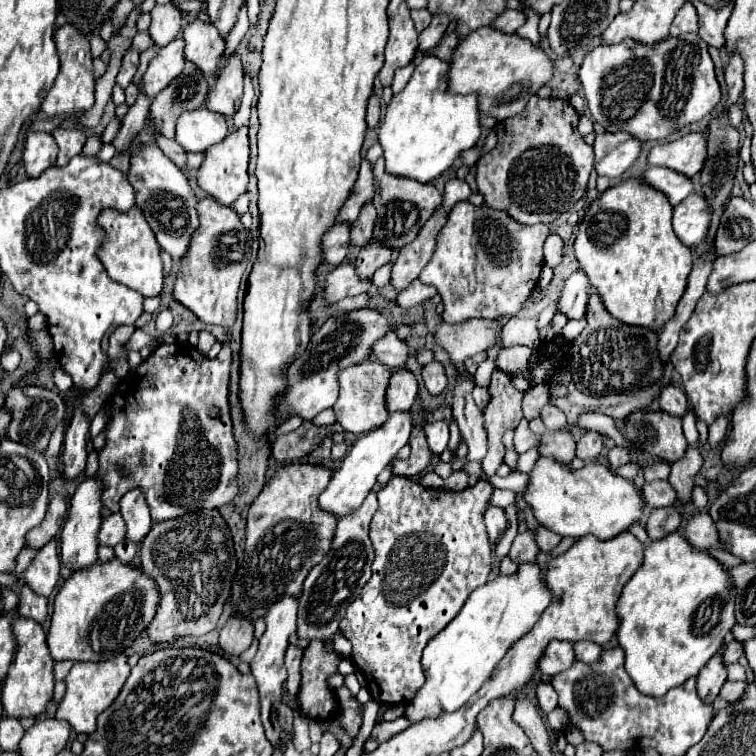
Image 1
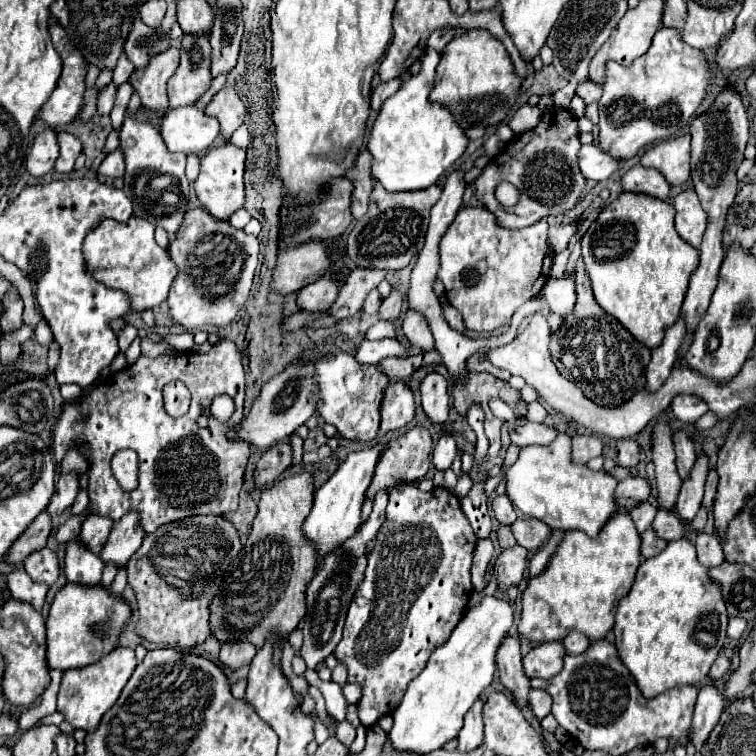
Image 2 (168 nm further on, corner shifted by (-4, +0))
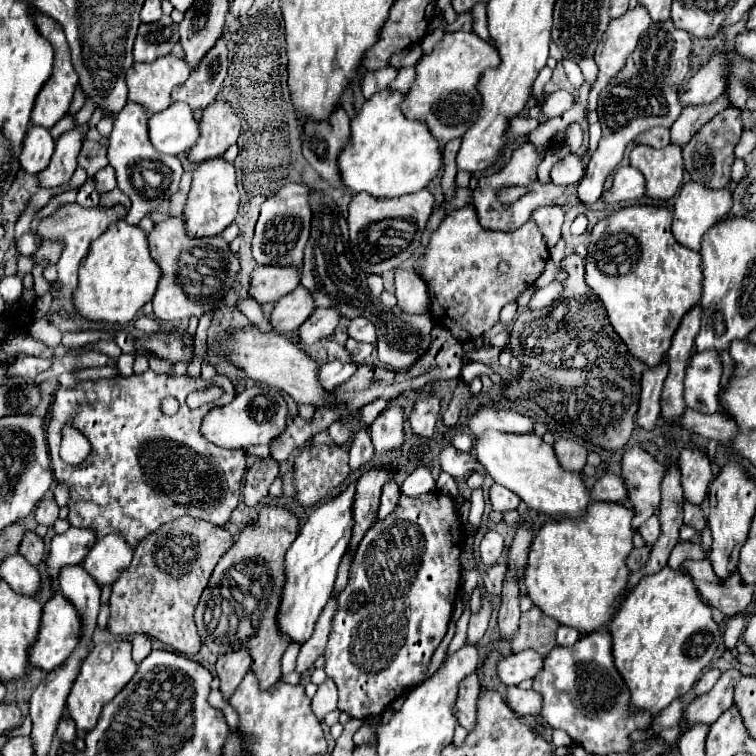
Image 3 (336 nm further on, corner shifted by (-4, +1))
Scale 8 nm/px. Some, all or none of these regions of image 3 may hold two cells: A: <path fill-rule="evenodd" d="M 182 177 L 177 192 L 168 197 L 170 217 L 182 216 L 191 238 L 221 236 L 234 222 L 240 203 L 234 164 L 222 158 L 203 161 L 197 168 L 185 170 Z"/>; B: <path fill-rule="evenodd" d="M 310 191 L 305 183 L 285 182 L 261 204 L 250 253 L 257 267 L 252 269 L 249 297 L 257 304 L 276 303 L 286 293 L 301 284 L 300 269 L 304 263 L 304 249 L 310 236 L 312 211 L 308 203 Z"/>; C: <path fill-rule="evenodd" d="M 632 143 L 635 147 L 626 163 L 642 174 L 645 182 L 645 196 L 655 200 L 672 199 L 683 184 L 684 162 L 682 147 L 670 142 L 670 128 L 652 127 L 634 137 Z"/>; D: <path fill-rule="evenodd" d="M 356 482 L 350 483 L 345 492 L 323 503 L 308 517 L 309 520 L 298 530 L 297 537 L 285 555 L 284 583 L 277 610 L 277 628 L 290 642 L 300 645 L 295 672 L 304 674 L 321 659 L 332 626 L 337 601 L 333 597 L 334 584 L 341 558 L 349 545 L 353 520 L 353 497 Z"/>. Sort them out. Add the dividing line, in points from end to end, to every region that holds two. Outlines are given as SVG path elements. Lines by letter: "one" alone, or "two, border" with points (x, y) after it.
A: two, border (193, 169), (187, 192), (182, 215)
B: two, border (258, 265), (277, 265), (279, 267), (295, 267), (299, 269)
C: two, border (669, 141), (666, 145), (656, 148), (646, 144), (637, 144), (635, 146)
D: two, border (332, 597), (322, 608), (312, 634), (300, 645)

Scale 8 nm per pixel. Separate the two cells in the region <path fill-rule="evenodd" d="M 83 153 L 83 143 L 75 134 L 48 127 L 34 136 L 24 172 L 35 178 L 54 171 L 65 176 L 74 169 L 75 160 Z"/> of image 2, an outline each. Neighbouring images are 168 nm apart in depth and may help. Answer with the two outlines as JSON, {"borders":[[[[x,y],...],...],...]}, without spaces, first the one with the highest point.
{"borders":[[[[48,127],[44,132],[34,136],[26,156],[24,172],[39,178],[54,171],[54,164],[60,153],[56,133],[57,130]]],[[[57,130],[60,148],[59,158],[55,161],[54,172],[65,176],[74,169],[75,160],[83,153],[83,143],[75,134],[68,131]]]]}

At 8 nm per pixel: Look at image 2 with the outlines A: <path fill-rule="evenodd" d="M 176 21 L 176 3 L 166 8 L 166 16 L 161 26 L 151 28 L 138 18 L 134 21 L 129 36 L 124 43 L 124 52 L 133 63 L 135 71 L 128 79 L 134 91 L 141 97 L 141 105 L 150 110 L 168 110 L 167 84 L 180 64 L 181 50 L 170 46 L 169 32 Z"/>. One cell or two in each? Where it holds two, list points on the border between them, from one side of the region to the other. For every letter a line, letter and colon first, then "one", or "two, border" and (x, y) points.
A: two, border (170, 46), (158, 52), (144, 68), (135, 69)

